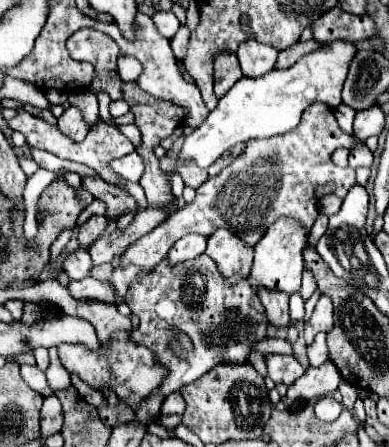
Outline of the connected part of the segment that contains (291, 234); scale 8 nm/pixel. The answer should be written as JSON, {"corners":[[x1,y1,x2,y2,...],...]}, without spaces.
{"corners":[[279,219,275,221,263,239,255,245,255,261,251,267,249,283,255,293,259,293,259,287,263,289,277,289,285,291,289,295,297,293,301,289,301,273,303,273,303,249,307,245,307,233,303,227,299,227,293,219]]}

